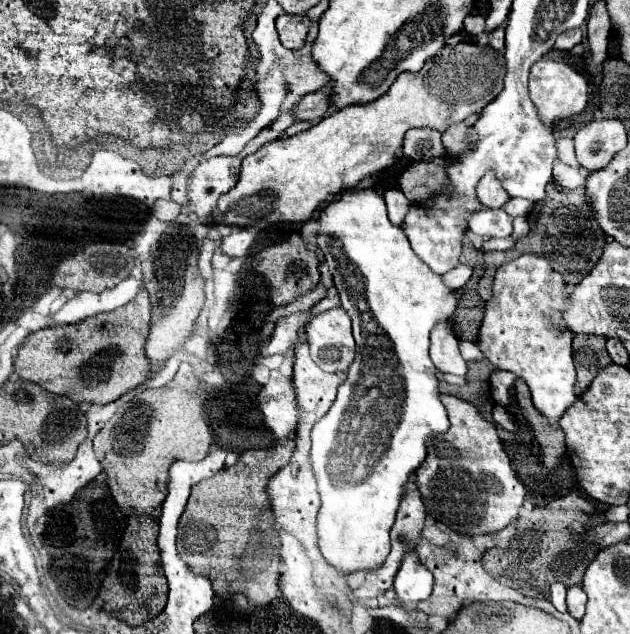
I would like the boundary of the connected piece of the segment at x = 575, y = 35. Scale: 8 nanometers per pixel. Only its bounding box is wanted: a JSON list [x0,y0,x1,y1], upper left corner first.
[554,29,582,51]

